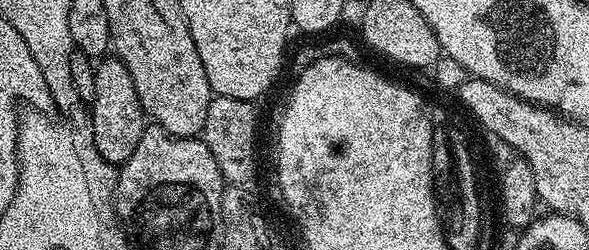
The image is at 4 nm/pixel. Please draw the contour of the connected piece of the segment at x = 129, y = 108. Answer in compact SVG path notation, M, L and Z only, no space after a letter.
M105 57L97 61L95 67L94 96L90 103L90 128L94 132L94 144L100 155L110 165L119 168L126 160L130 160L130 156L134 156L134 148L138 148L138 140L142 140L146 115L138 100L138 92L134 88L134 79L120 58Z

